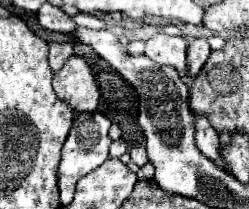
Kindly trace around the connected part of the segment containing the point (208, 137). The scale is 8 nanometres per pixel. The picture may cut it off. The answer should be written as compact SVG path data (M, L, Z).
M196 116L196 146L208 160L212 160L220 168L226 168L226 172L228 172L228 164L224 164L224 160L220 156L218 132L208 124L208 120L204 116Z

